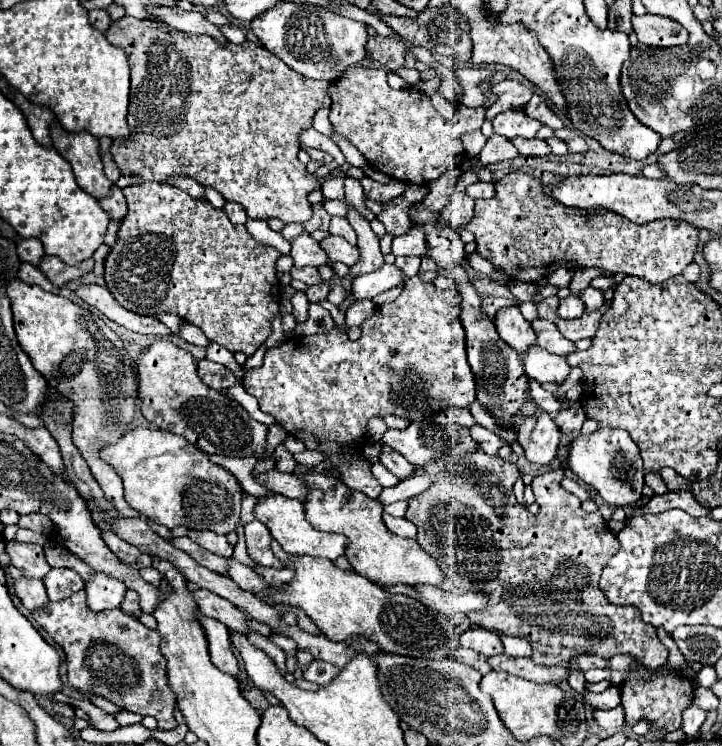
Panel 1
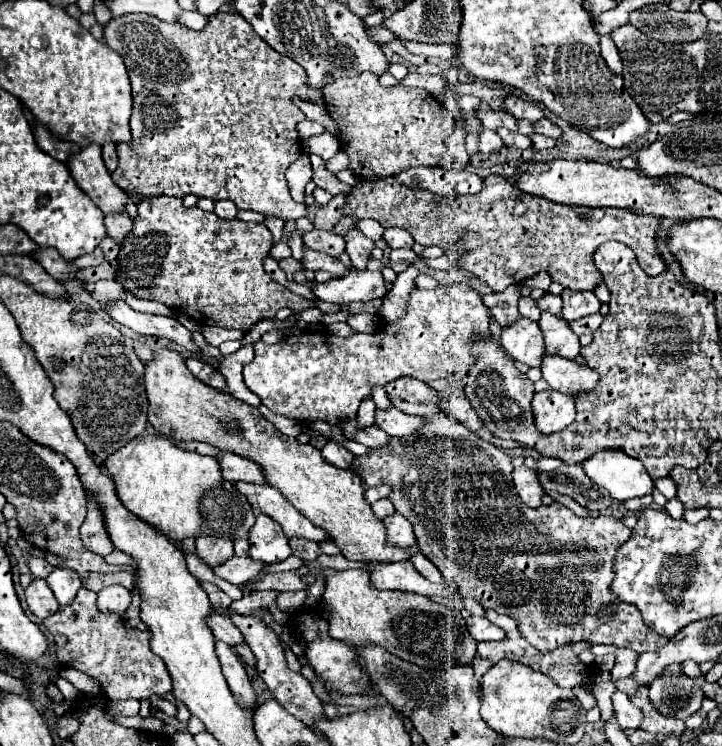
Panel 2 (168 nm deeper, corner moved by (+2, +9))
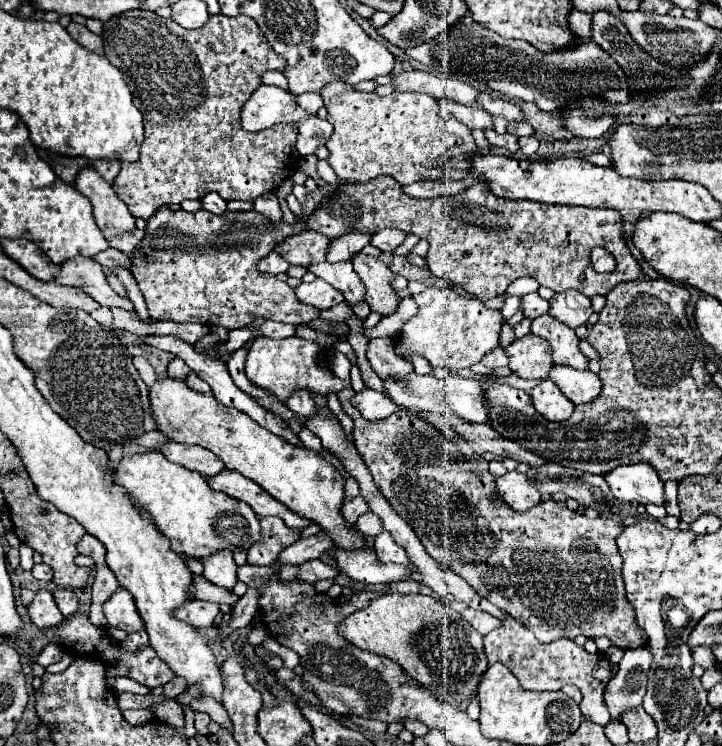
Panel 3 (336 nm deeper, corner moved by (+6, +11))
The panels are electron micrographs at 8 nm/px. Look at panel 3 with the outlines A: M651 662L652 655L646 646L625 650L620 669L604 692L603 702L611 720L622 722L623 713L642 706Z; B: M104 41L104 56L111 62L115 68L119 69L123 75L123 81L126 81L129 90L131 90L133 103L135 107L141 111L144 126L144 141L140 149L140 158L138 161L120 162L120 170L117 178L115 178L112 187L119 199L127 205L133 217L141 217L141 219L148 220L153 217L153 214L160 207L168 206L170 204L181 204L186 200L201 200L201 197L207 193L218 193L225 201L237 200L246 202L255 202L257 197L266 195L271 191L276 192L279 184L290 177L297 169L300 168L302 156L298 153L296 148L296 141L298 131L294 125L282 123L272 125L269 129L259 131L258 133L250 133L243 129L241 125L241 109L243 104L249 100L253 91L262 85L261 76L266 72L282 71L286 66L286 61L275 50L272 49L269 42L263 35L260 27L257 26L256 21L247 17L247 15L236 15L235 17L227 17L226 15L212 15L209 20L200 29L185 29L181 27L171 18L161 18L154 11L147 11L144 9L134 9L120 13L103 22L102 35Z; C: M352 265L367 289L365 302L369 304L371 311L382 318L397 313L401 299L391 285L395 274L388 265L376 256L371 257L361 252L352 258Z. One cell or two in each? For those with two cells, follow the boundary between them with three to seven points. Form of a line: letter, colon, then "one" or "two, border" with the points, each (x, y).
A: one
B: one
C: one

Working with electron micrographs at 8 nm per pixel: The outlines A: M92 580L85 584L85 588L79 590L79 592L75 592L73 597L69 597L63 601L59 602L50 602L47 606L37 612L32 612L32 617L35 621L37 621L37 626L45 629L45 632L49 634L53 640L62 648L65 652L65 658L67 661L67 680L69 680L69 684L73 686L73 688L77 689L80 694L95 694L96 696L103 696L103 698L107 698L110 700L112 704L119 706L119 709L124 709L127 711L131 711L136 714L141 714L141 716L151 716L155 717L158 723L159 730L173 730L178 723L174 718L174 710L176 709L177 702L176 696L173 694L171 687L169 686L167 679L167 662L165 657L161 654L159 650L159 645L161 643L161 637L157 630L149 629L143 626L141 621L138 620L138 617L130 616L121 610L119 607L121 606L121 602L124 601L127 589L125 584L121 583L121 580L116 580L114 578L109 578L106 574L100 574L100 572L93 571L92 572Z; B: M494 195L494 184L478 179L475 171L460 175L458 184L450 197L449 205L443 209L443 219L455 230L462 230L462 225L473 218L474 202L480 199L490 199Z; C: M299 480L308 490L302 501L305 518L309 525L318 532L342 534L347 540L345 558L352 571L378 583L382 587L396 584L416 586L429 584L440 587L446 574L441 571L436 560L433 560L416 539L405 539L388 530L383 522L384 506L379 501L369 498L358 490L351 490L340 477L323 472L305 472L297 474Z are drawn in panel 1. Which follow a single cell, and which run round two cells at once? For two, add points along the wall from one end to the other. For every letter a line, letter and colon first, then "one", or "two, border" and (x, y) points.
A: two, border (84, 589), (86, 604), (94, 611), (118, 608)
B: two, border (478, 180), (471, 183), (465, 189), (465, 193), (475, 200)
C: one

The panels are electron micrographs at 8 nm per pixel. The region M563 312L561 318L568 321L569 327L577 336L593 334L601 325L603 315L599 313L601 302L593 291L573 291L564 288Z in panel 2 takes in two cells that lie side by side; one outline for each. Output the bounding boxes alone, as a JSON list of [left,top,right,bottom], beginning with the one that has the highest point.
[[560,288,602,322],[568,312,603,336]]

